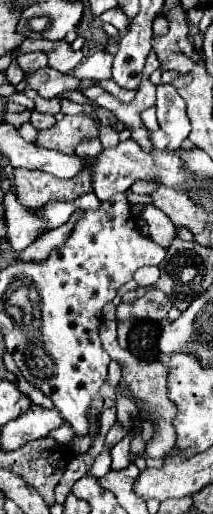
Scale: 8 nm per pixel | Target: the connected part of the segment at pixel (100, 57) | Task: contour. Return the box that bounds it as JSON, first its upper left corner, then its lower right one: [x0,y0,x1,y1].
[69,50,113,80]

